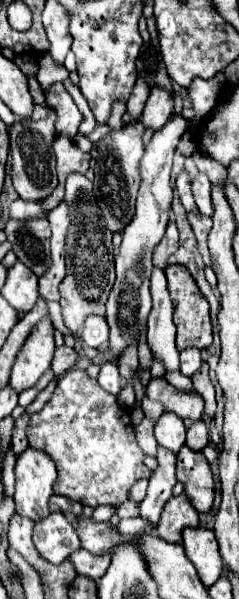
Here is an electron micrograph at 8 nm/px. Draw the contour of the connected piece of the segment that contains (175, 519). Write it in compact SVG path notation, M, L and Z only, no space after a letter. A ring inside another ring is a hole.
M187 494L173 496L161 512L157 534L165 542L181 542L181 530L187 526L199 526L199 514Z

